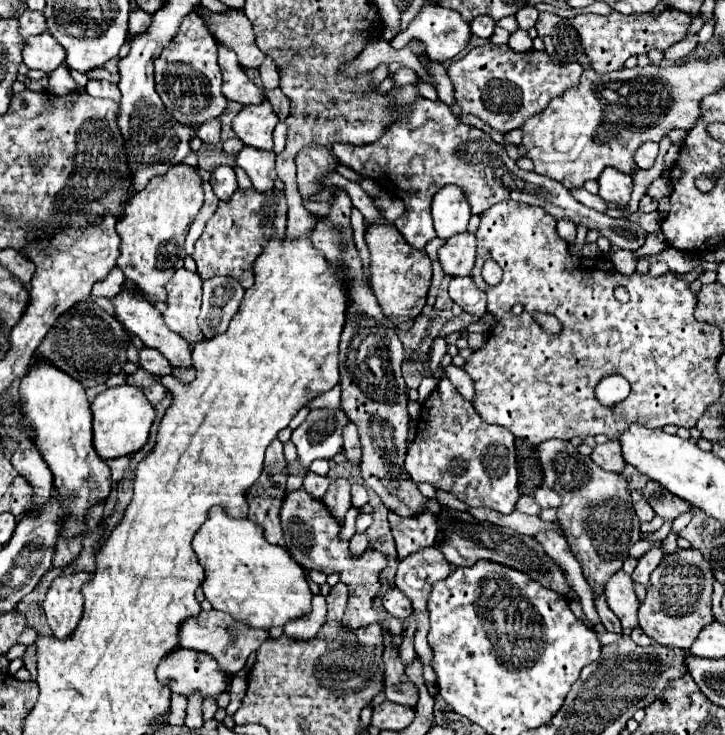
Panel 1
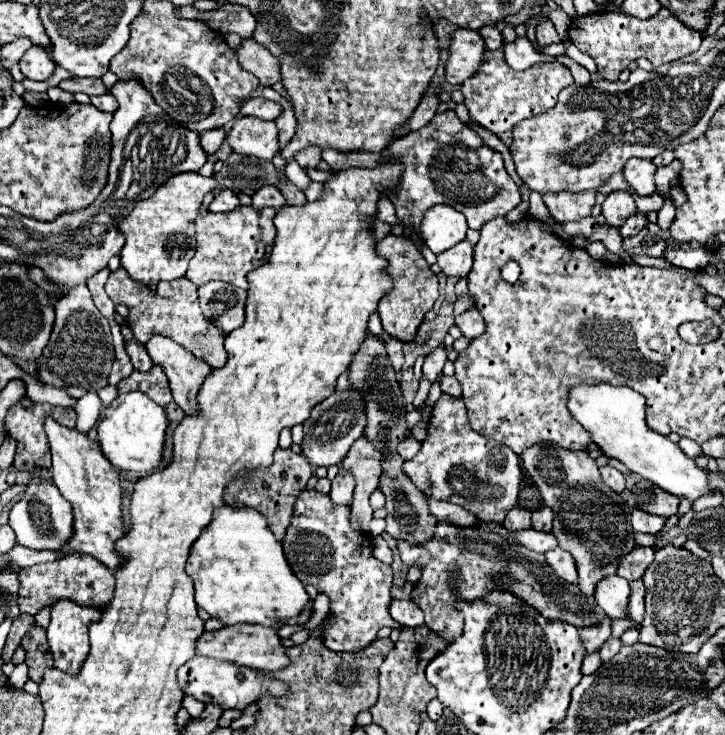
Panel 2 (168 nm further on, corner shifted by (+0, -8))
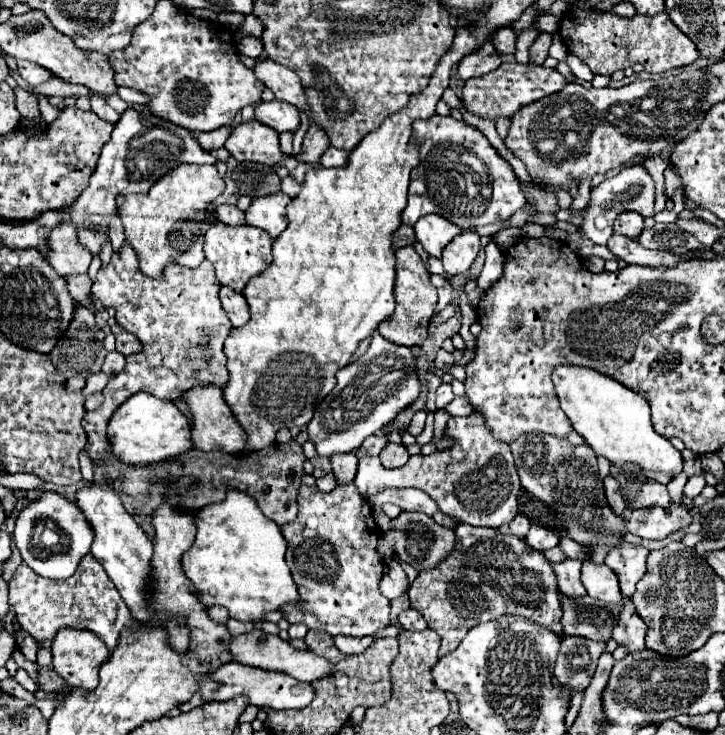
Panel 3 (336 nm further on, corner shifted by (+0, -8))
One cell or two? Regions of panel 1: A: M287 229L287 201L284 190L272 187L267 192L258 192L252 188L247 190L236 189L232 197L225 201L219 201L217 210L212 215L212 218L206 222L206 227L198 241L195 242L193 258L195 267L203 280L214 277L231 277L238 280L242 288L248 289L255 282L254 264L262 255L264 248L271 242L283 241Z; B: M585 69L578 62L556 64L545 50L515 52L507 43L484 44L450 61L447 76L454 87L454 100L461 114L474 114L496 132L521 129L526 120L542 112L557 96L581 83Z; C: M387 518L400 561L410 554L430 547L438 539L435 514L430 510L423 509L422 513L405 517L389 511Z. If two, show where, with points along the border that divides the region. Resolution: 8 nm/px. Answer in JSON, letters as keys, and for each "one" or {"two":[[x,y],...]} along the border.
{"A":"one","B":"one","C":"one"}

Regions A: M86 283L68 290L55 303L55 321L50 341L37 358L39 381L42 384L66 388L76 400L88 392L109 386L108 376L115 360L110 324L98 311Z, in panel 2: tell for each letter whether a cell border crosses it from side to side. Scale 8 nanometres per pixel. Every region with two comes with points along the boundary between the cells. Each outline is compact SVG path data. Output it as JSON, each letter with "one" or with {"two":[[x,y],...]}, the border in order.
{"A":"one"}

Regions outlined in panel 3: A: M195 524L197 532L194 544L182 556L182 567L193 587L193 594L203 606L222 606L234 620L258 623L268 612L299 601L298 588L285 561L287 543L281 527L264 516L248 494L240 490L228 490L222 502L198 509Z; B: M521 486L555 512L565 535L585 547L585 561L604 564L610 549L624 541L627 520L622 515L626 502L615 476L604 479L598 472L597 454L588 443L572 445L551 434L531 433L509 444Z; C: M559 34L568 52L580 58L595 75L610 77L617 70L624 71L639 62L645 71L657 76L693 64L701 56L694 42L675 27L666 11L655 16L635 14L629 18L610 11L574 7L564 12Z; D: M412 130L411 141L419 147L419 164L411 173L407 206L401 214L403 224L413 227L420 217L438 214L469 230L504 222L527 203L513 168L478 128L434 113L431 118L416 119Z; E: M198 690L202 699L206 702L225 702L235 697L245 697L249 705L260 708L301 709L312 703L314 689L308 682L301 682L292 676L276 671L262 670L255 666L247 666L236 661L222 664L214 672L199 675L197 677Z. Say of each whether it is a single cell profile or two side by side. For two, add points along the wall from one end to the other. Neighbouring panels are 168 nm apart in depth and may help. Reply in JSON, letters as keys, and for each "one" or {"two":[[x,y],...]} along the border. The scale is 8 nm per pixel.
{"A":"one","B":{"two":[[603,479],[602,485],[606,502],[621,515]]},"C":"one","D":"one","E":"one"}

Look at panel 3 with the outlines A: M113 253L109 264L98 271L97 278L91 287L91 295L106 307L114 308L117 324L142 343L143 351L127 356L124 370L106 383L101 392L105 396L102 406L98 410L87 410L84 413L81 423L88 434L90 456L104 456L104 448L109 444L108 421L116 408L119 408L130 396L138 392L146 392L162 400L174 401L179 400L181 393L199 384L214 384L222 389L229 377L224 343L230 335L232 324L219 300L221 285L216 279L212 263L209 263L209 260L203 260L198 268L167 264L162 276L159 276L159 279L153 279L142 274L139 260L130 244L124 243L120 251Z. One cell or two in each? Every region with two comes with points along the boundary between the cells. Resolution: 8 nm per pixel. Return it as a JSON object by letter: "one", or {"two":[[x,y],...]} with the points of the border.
{"A":"one"}

